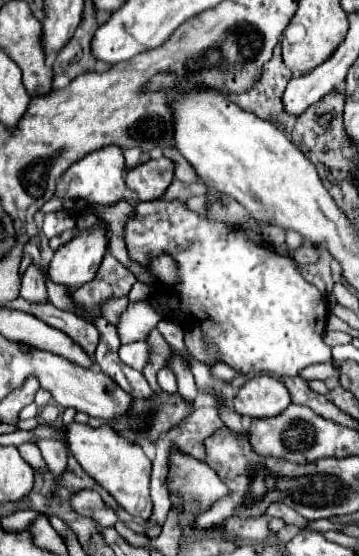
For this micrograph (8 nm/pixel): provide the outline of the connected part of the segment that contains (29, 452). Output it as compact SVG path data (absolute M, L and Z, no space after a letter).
M22 443L20 447L18 447L18 451L20 451L20 455L38 471L38 469L42 469L42 471L46 471L48 469L48 465L44 463L44 459L42 459L42 455L40 455L40 449L36 447L36 445L32 445L32 443Z

